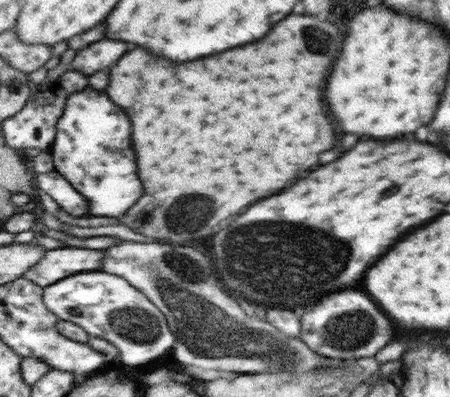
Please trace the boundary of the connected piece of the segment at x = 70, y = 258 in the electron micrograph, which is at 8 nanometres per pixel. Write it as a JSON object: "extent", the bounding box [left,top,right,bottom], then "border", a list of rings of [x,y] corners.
{"extent":[26,248,104,286],"border":[[[62,248],[50,250],[44,260],[26,272],[26,278],[38,282],[40,286],[50,286],[60,282],[62,278],[100,270],[104,264],[104,250],[88,250],[88,248]]]}

